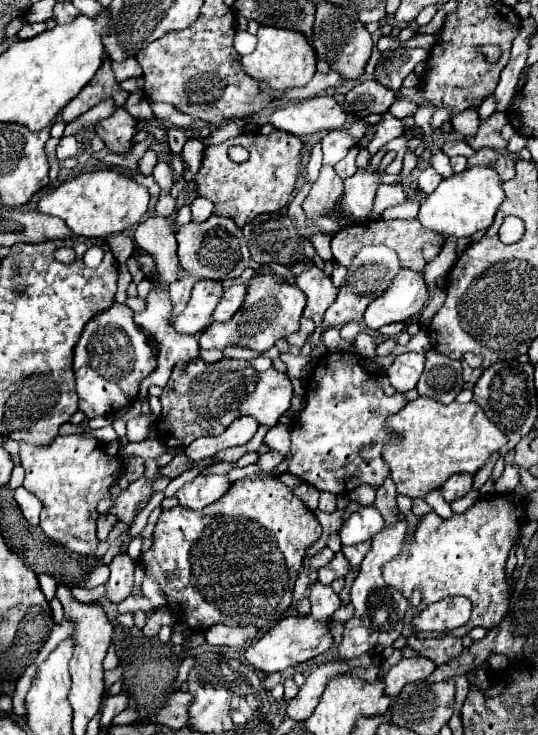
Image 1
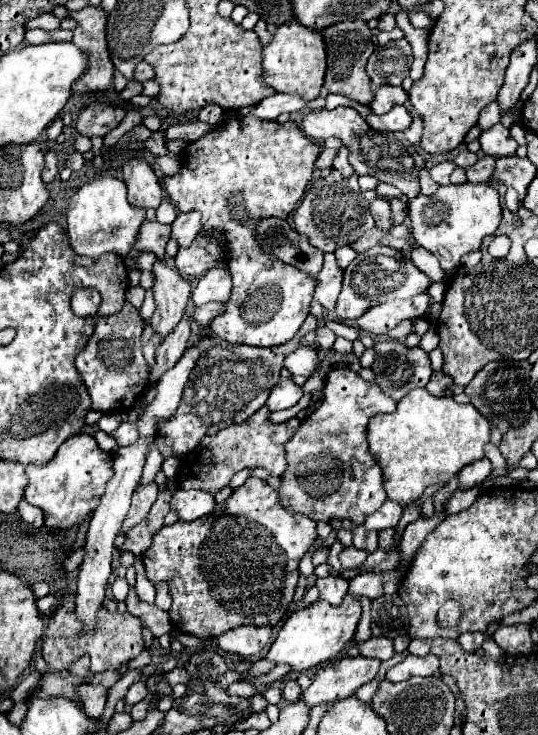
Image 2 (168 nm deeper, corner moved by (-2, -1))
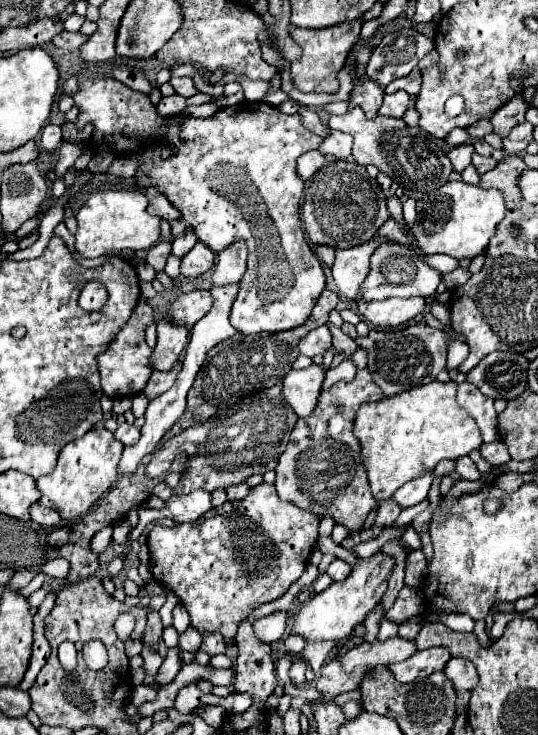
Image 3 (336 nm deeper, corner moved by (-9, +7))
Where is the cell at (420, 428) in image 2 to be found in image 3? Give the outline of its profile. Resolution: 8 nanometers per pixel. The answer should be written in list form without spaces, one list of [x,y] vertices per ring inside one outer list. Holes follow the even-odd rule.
[[[433,381],[359,407],[353,433],[361,443],[361,457],[377,501],[389,499],[421,469],[435,469],[441,459],[457,459],[481,447],[481,431],[469,413],[457,405],[455,391],[457,383],[453,381]]]

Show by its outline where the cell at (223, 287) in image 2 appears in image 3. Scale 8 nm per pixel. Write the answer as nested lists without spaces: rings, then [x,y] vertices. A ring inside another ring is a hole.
[[[237,239],[233,245],[217,253],[217,263],[213,269],[213,283],[215,285],[227,285],[227,283],[239,283],[247,267],[247,245],[243,239]]]

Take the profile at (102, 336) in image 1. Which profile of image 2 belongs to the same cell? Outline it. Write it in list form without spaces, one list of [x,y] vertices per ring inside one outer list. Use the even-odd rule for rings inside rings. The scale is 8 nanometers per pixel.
[[[126,301],[122,311],[100,317],[94,315],[96,327],[90,337],[90,341],[84,345],[84,349],[76,355],[76,369],[88,389],[90,395],[90,409],[100,413],[112,413],[112,411],[128,411],[136,405],[136,401],[144,395],[148,387],[150,369],[146,365],[146,359],[142,355],[142,329],[144,321],[138,315],[138,309]]]

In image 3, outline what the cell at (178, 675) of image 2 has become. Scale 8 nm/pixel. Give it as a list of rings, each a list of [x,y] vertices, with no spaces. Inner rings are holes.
[[[291,633],[287,639],[285,639],[285,651],[287,653],[301,653],[307,645],[307,639],[303,635],[295,635]]]

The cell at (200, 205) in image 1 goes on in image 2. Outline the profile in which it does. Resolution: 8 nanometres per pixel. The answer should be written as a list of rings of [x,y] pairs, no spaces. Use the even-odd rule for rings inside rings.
[[[198,211],[178,213],[176,221],[172,223],[172,237],[178,241],[178,245],[190,245],[194,237],[202,229],[202,215]]]

